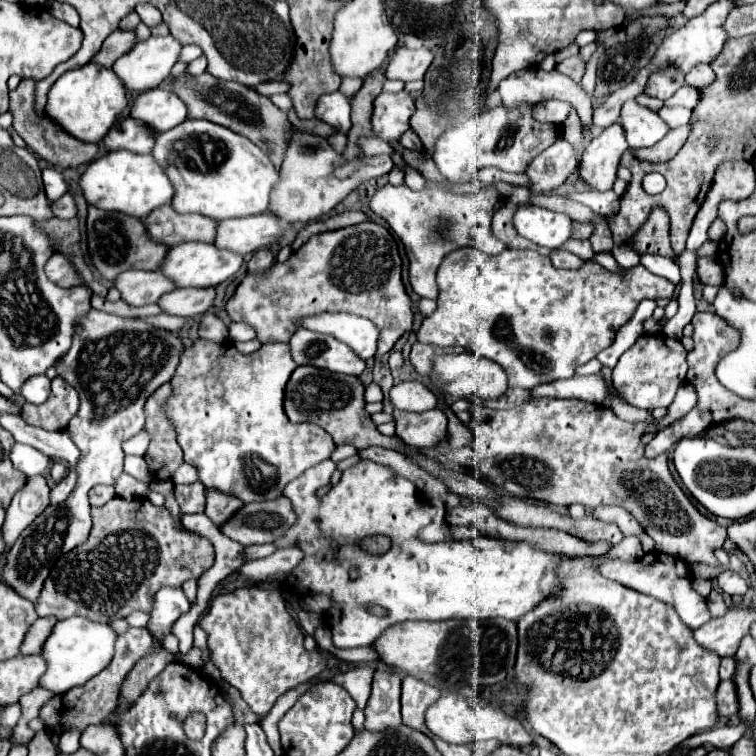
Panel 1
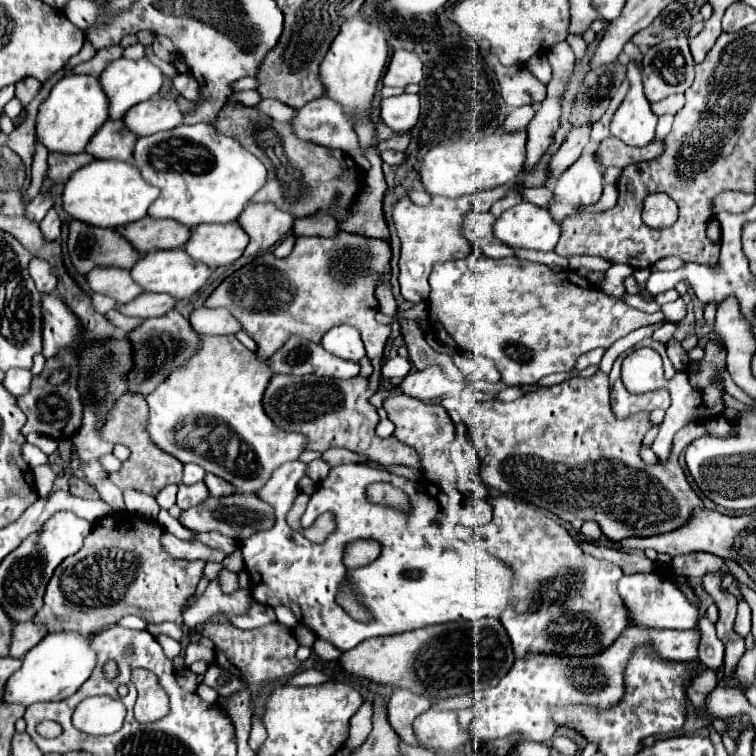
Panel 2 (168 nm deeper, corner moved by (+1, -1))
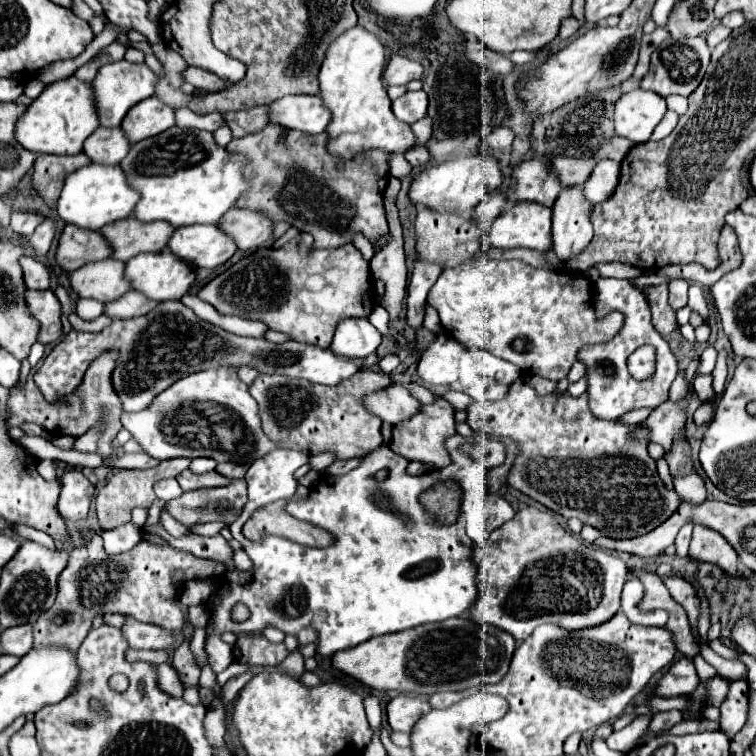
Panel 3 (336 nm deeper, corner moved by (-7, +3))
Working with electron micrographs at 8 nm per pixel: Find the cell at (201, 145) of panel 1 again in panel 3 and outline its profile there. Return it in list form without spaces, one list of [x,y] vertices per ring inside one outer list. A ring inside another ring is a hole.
[[[173,126],[157,136],[135,142],[129,154],[123,158],[121,168],[129,178],[129,184],[141,192],[141,200],[135,206],[135,218],[141,222],[167,220],[173,226],[189,226],[189,224],[219,224],[223,214],[235,208],[237,198],[241,198],[249,190],[249,180],[245,178],[245,168],[249,166],[249,158],[239,152],[229,152],[223,146],[217,146],[215,138],[207,130],[197,128],[179,128]]]

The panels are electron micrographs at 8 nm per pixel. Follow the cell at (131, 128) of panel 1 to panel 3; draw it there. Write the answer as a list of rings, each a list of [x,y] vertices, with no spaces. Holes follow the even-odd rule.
[[[97,128],[83,146],[83,152],[95,164],[119,164],[129,152],[129,140],[121,128]]]

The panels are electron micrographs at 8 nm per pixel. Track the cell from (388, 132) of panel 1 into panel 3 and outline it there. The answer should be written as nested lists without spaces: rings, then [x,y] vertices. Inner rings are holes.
[[[423,90],[419,92],[407,92],[401,98],[393,100],[393,114],[407,124],[413,124],[427,114],[427,94]]]

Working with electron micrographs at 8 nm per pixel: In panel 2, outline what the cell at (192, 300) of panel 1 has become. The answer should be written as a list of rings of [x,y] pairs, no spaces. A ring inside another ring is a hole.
[[[143,292],[133,302],[117,306],[117,310],[125,316],[135,316],[135,318],[145,320],[145,318],[153,318],[153,316],[161,316],[161,314],[169,312],[171,308],[175,308],[175,304],[177,304],[177,300],[169,298],[169,294]]]

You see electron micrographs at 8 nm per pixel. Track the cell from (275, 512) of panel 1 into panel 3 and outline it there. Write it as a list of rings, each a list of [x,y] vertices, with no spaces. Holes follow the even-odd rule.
[[[233,480],[223,488],[203,488],[185,492],[183,496],[167,504],[167,512],[173,514],[181,524],[203,524],[203,522],[223,522],[231,524],[239,518],[247,502],[247,482]]]

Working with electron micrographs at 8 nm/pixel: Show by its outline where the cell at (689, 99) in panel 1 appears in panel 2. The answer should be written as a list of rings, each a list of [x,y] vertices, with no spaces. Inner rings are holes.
[[[677,94],[677,96],[669,96],[665,100],[659,100],[659,102],[651,104],[651,108],[657,116],[661,116],[661,114],[677,114],[683,108],[683,104],[685,104],[683,94]]]

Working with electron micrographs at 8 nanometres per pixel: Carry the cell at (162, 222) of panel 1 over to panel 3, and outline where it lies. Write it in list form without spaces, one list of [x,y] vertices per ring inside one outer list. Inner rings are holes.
[[[125,218],[121,222],[111,222],[101,228],[101,234],[113,246],[113,258],[127,262],[141,252],[161,252],[167,248],[175,226],[169,222],[141,222],[137,218]]]

